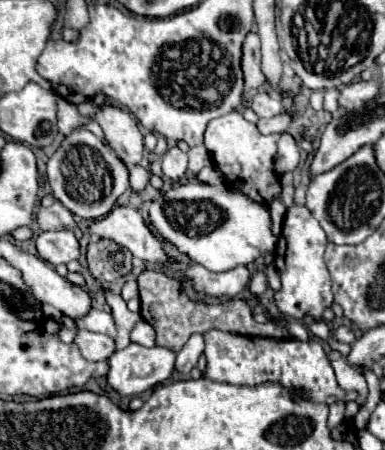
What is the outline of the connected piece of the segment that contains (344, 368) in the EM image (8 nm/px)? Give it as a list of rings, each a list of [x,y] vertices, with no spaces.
[[[336,351],[330,353],[330,361],[332,361],[332,367],[336,371],[336,379],[338,379],[338,385],[344,389],[344,391],[358,391],[360,399],[358,399],[358,405],[362,405],[366,401],[366,395],[368,395],[368,385],[366,385],[366,379],[362,373],[354,371],[346,359],[342,355],[338,355]]]

